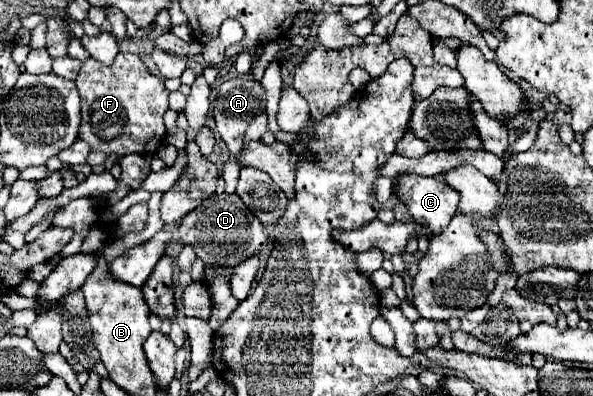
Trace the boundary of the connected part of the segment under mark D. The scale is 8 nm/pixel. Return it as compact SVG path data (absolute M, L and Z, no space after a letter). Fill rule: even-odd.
M226 192L210 196L204 204L200 204L200 208L188 212L178 224L178 236L182 246L192 246L204 264L214 266L238 266L250 256L260 254L270 242L268 228L252 212L248 212L240 196Z

